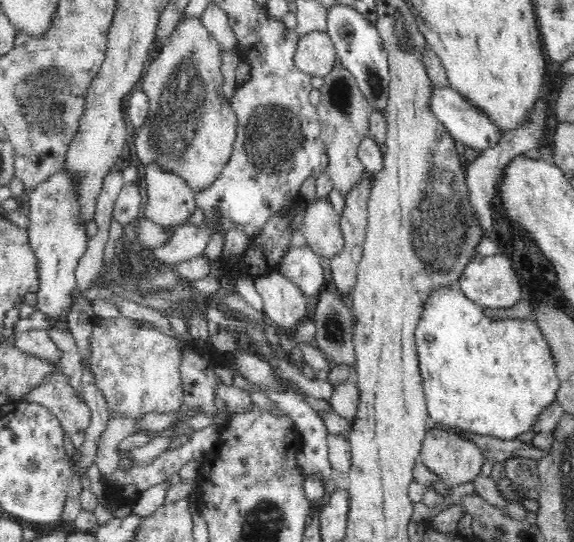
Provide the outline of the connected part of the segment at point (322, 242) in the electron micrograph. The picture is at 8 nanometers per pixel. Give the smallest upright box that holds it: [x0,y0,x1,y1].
[302,199,344,259]

